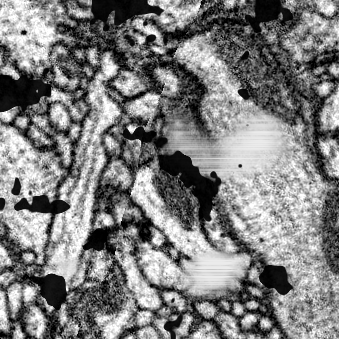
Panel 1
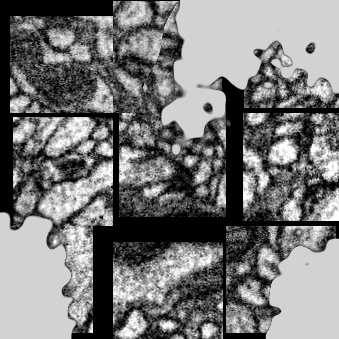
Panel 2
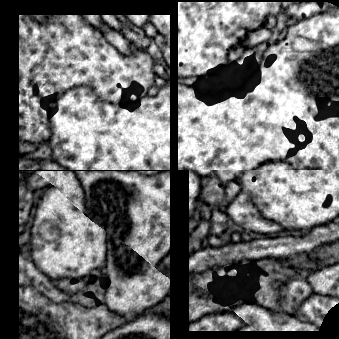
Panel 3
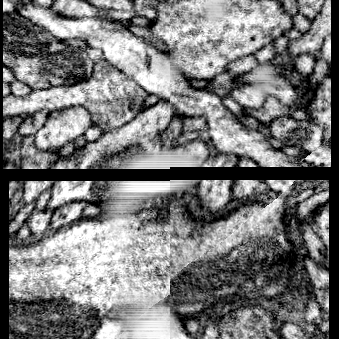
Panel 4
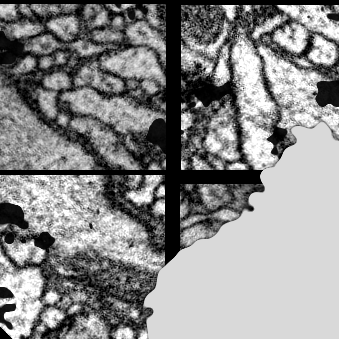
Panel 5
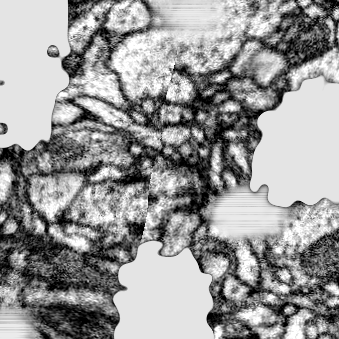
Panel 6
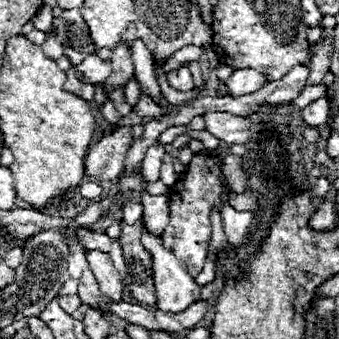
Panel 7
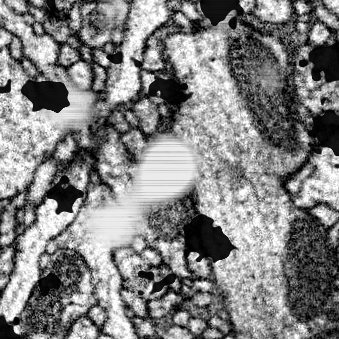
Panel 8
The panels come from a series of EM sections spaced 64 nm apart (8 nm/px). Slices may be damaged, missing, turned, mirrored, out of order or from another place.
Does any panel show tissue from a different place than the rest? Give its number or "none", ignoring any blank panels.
3

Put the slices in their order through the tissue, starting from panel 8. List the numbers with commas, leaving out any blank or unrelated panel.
8, 4, 1, 5, 2, 7, 6

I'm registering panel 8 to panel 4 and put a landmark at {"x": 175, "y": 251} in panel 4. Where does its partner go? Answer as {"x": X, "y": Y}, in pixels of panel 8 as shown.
{"x": 225, "y": 133}

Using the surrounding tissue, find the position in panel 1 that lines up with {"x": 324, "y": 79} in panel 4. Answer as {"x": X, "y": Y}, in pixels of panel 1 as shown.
{"x": 12, "y": 59}

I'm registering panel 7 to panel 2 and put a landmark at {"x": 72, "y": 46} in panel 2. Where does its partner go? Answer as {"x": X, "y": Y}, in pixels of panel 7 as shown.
{"x": 6, "y": 256}

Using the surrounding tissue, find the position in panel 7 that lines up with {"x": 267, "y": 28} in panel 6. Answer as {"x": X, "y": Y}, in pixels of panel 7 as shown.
{"x": 57, "y": 74}

